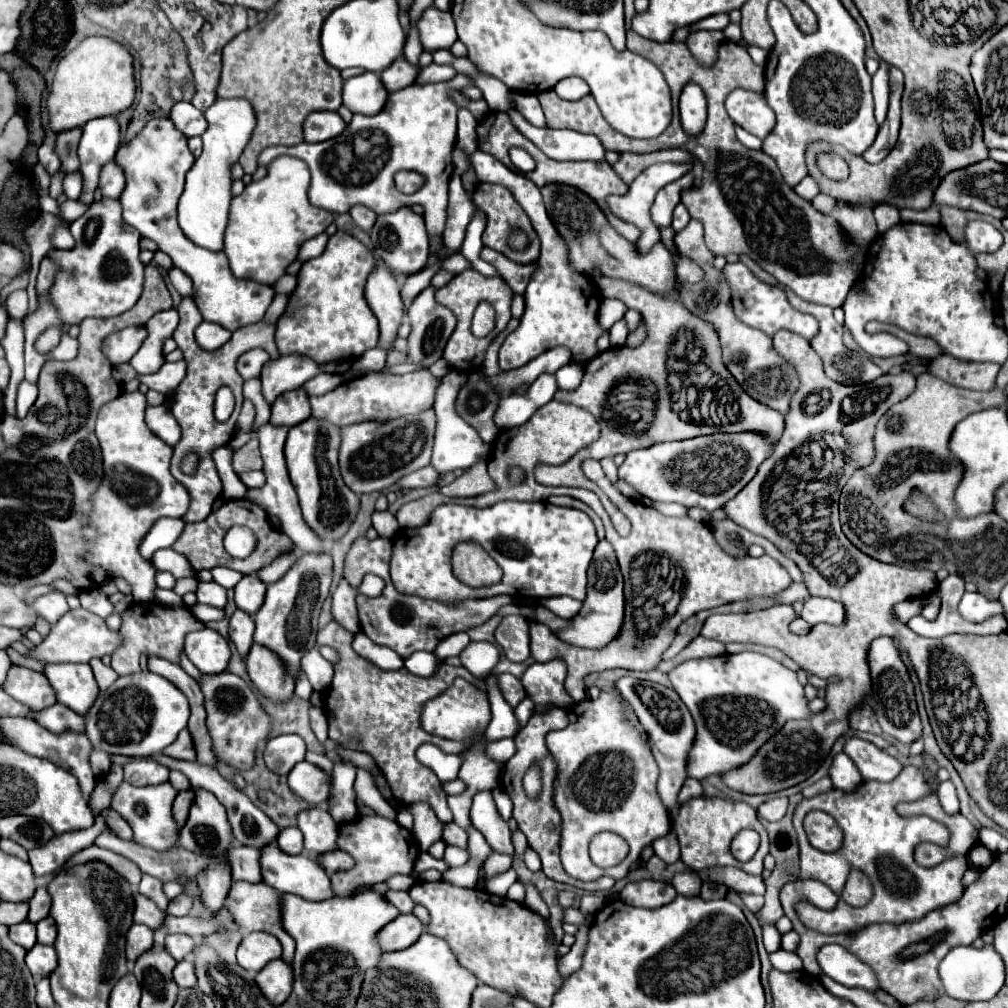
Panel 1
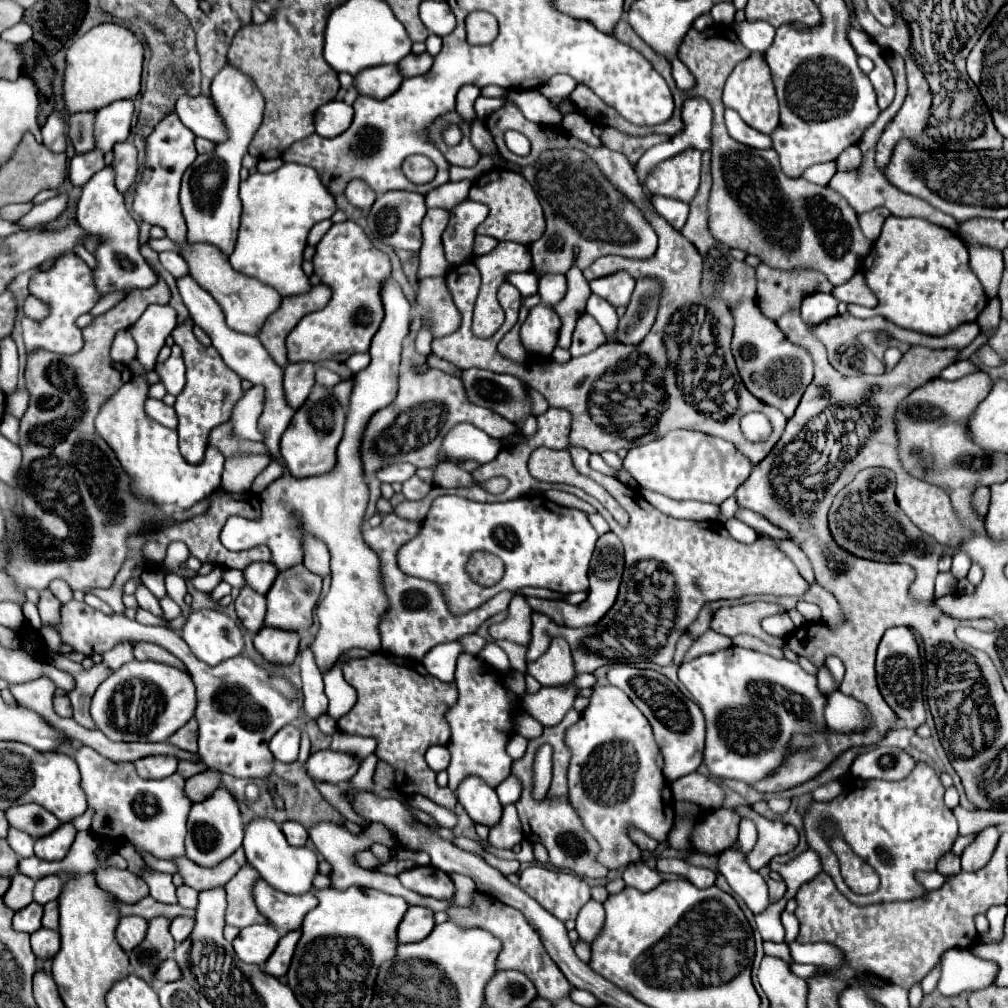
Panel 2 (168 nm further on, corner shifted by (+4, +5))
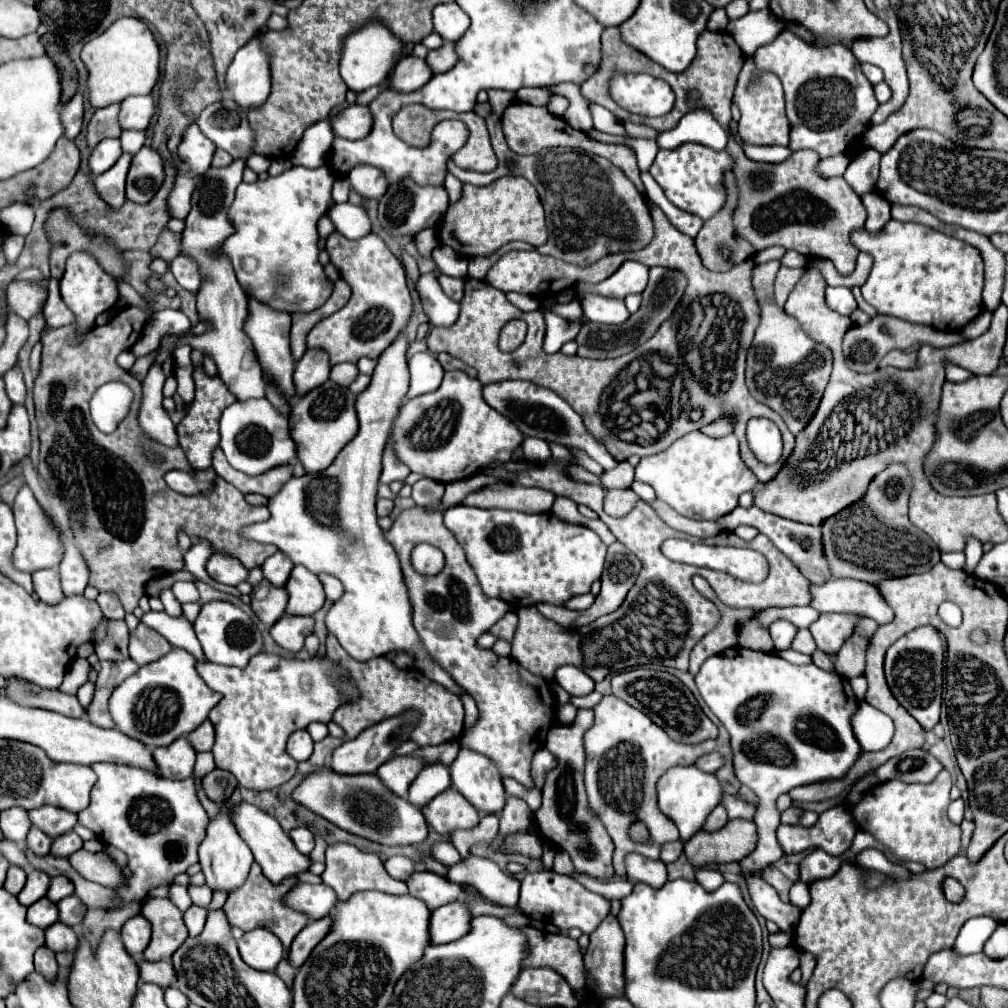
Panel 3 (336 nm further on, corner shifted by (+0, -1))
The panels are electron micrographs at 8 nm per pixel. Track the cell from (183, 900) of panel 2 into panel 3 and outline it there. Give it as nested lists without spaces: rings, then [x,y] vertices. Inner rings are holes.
[[[189,886],[189,896],[191,896],[193,904],[207,908],[211,902],[211,888],[209,886]]]

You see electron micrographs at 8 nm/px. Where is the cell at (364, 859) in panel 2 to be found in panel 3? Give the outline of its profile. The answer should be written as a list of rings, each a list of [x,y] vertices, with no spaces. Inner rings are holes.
[[[391,856],[383,862],[383,866],[385,866],[387,874],[397,880],[405,880],[405,878],[409,878],[409,874],[413,874],[413,860],[405,858],[405,856]]]

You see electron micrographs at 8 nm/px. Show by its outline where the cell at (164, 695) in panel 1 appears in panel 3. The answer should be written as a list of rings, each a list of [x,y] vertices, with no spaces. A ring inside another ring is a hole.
[[[173,648],[165,658],[159,658],[157,662],[141,666],[133,676],[125,678],[115,688],[115,692],[109,698],[109,714],[119,732],[123,732],[129,738],[137,738],[149,750],[153,750],[157,746],[169,746],[173,740],[193,732],[207,718],[209,710],[219,700],[221,700],[221,696],[217,692],[209,690],[209,686],[205,686],[205,682],[201,682],[199,674],[195,672],[195,658],[181,648]]]

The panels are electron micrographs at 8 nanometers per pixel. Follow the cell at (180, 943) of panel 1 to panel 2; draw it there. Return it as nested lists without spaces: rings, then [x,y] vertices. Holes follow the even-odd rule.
[[[177,916],[177,918],[173,918],[171,920],[171,934],[173,934],[175,942],[181,944],[181,940],[185,940],[191,934],[193,926],[195,926],[195,918],[191,918],[191,916],[187,916],[187,918],[185,916]]]

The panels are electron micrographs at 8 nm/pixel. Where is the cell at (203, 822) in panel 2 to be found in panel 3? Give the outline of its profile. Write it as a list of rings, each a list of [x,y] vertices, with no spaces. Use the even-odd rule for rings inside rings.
[[[238,788],[235,789],[229,800],[225,800],[225,804],[221,804],[219,814],[215,818],[211,818],[211,822],[205,830],[205,838],[199,844],[199,864],[201,864],[201,872],[207,878],[207,886],[225,890],[225,892],[239,888],[249,874],[249,866],[253,864],[253,854],[251,854],[249,846],[245,844],[245,840],[237,834],[235,824],[231,820],[231,810],[237,804],[241,804],[241,793]]]

